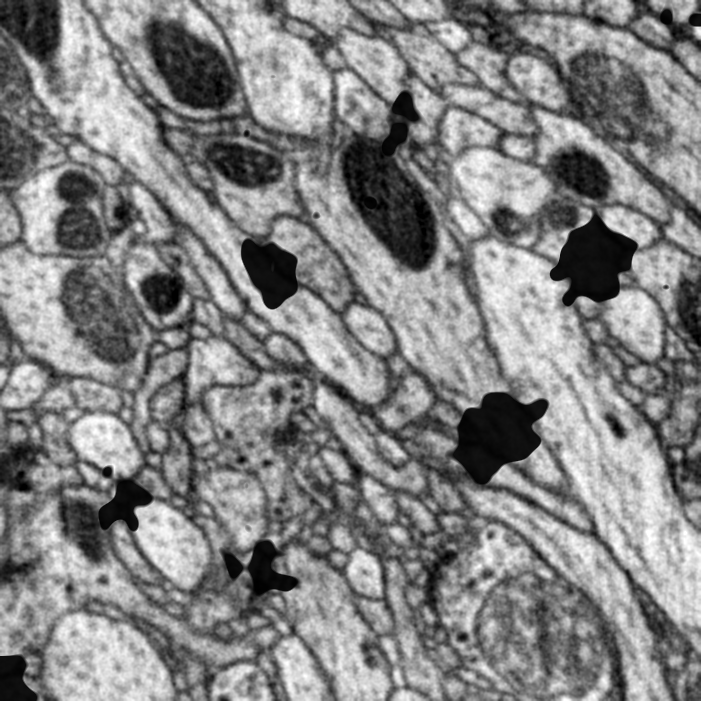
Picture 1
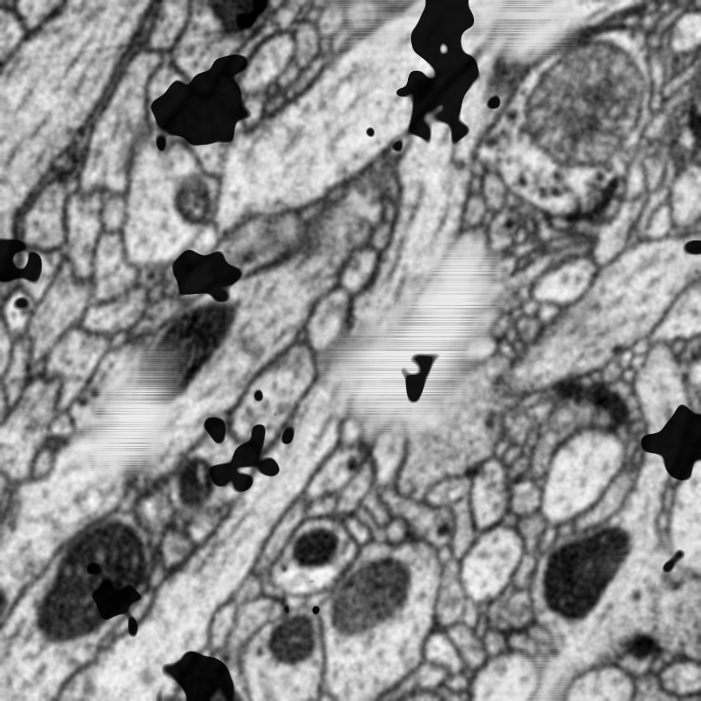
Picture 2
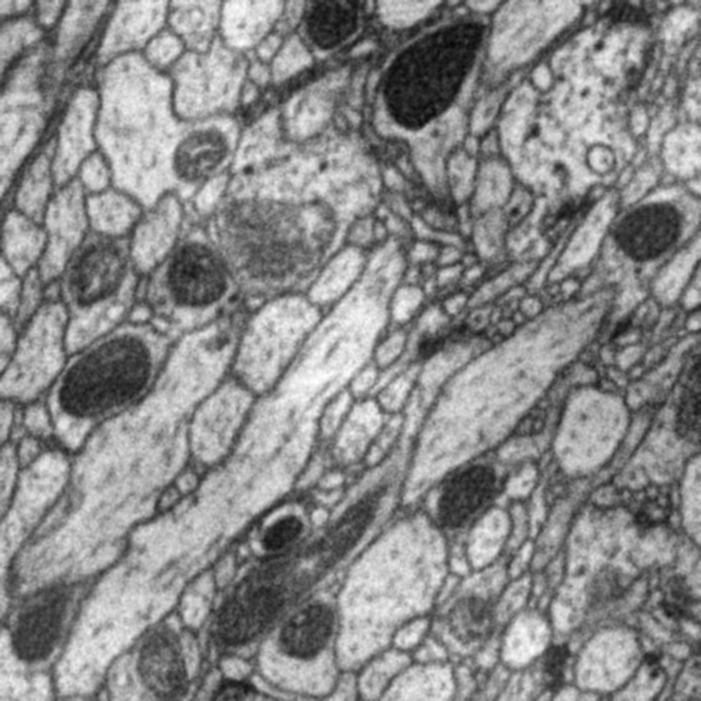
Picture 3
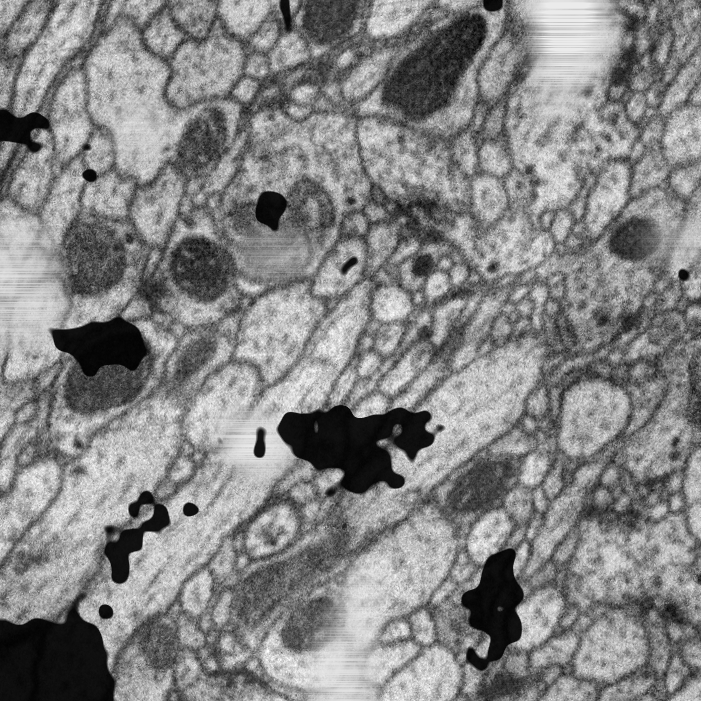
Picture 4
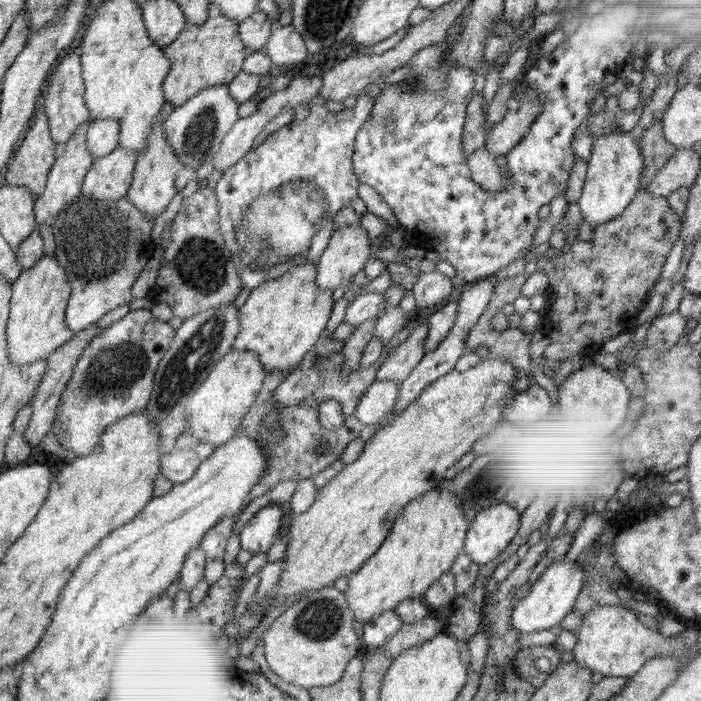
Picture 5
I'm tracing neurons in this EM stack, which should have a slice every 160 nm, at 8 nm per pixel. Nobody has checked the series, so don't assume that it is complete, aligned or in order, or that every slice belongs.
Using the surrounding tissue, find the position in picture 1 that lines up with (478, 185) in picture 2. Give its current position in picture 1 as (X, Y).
(485, 511)

